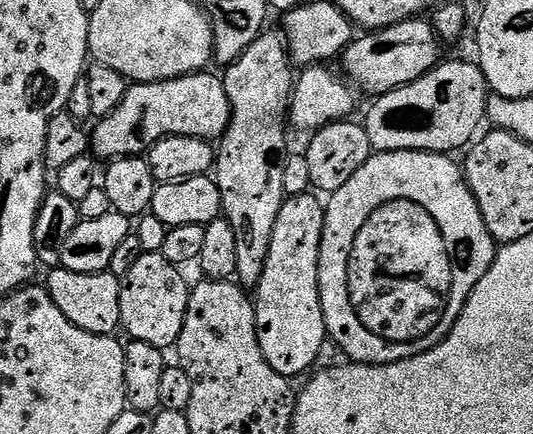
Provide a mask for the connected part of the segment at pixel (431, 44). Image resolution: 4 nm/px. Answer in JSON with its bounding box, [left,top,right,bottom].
[341,17,441,97]

